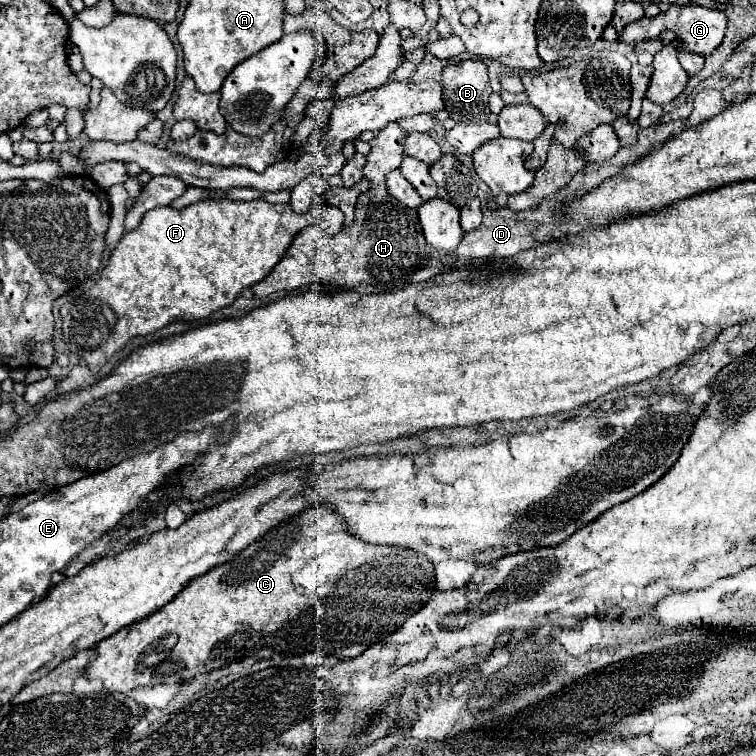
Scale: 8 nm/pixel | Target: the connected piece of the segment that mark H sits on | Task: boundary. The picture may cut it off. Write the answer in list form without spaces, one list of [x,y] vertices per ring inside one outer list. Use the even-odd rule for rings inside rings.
[[[389,123],[375,135],[363,169],[363,177],[371,182],[371,187],[359,197],[355,221],[349,227],[343,227],[335,237],[325,235],[319,225],[309,225],[299,231],[285,257],[263,281],[253,285],[255,297],[267,299],[275,291],[293,291],[311,283],[337,285],[355,291],[363,291],[361,287],[371,287],[369,291],[391,291],[403,287],[409,277],[419,271],[427,259],[427,243],[423,239],[421,225],[417,223],[417,209],[413,208],[419,207],[423,201],[415,187],[409,185],[399,171],[404,156],[403,139],[405,133],[401,127],[397,127],[397,123]],[[397,199],[407,207],[403,207]],[[363,200],[369,200],[369,203],[363,205]]]

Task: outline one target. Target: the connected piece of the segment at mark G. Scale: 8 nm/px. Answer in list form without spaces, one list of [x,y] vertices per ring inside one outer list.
[[[671,5],[669,11],[659,13],[653,19],[643,17],[639,23],[631,23],[631,27],[627,27],[627,31],[623,31],[619,35],[619,43],[623,43],[623,45],[639,43],[643,39],[657,39],[659,33],[663,33],[663,31],[673,31],[677,35],[677,41],[681,43],[683,51],[709,55],[723,41],[725,27],[727,27],[725,19],[727,17],[721,11],[717,11],[717,9],[705,9],[705,7],[699,7],[699,5]]]

